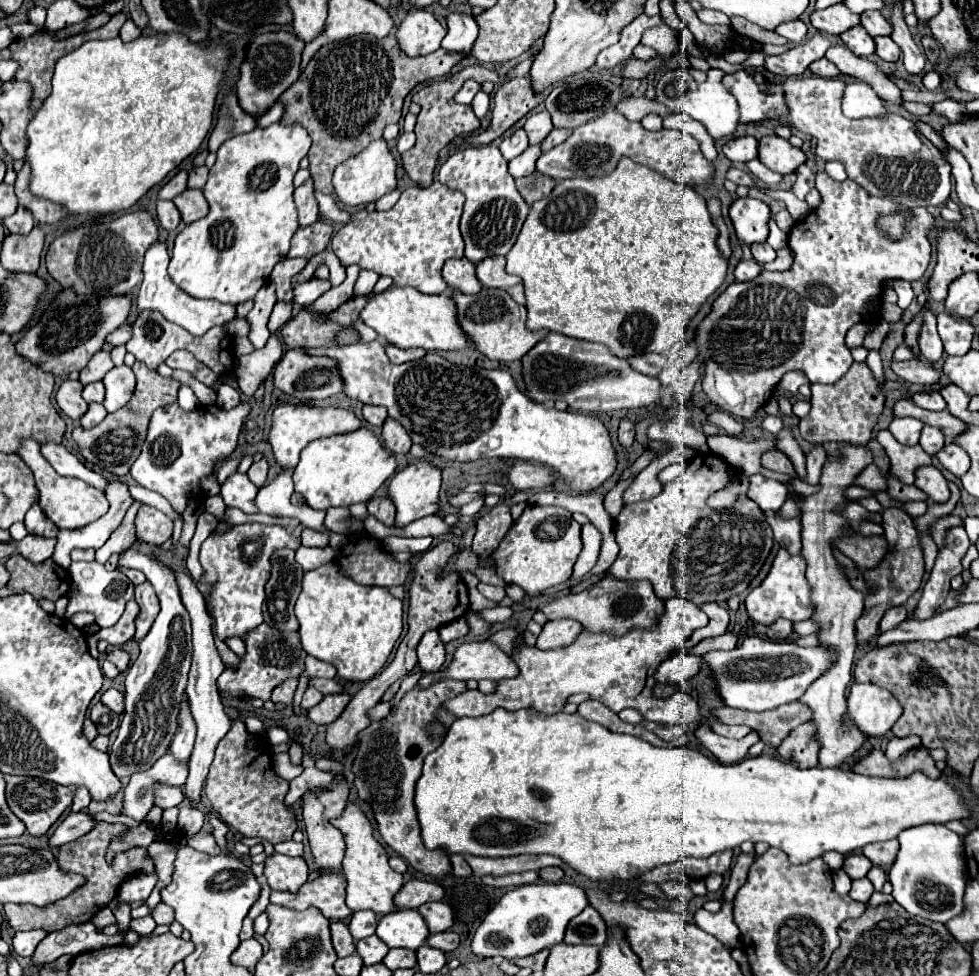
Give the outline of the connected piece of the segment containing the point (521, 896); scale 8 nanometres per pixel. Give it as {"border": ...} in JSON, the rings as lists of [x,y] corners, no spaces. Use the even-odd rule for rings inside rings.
{"border":[[[525,884],[515,890],[509,890],[501,896],[501,900],[495,904],[495,908],[483,918],[481,926],[475,930],[471,950],[479,958],[489,956],[503,956],[507,960],[535,954],[543,948],[549,948],[553,944],[559,944],[563,940],[563,932],[567,922],[581,914],[583,908],[589,904],[587,892],[575,884]],[[533,920],[541,920],[539,932],[533,932],[529,924]]]}

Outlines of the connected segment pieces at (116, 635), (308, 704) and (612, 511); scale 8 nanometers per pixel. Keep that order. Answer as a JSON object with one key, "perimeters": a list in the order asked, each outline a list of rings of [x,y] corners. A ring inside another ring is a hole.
{"perimeters":[[[[129,600],[127,602],[127,606],[125,606],[125,612],[123,612],[123,616],[119,618],[119,622],[115,624],[115,626],[111,626],[111,628],[107,628],[107,630],[99,630],[95,636],[89,636],[89,652],[97,658],[99,654],[97,654],[97,640],[107,640],[109,644],[113,644],[113,646],[121,646],[121,644],[125,644],[129,638],[133,638],[133,634],[135,634],[135,618],[137,618],[137,614],[139,614],[139,606],[137,606],[137,602],[135,600]]],[[[307,688],[305,690],[305,694],[303,694],[303,702],[301,702],[301,708],[305,708],[305,710],[309,710],[309,708],[313,708],[313,706],[317,706],[319,702],[321,702],[321,698],[323,698],[323,694],[319,692],[319,690],[315,690],[315,688]]],[[[635,476],[625,478],[625,480],[619,480],[619,482],[605,494],[603,506],[605,506],[605,510],[607,510],[607,514],[609,514],[611,518],[615,518],[615,516],[621,512],[621,508],[623,508],[623,504],[621,504],[621,494],[623,494],[623,490],[631,484],[631,480],[635,480]]]]}

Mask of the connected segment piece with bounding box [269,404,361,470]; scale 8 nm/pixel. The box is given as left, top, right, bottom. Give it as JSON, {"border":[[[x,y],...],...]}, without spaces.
{"border":[[[283,404],[273,412],[273,426],[269,432],[269,444],[273,448],[275,462],[279,468],[295,468],[299,462],[299,452],[313,440],[317,438],[327,438],[333,434],[347,434],[355,432],[361,428],[359,418],[341,408],[317,408],[317,406],[293,406],[293,404]]]}

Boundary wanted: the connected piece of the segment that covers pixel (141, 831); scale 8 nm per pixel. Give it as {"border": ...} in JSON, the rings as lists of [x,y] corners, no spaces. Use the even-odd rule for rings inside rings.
{"border":[[[141,823],[138,827],[128,828],[127,834],[120,838],[114,838],[107,850],[107,862],[111,862],[115,852],[129,850],[133,846],[143,846],[147,848],[153,841],[155,832],[148,825]]]}

